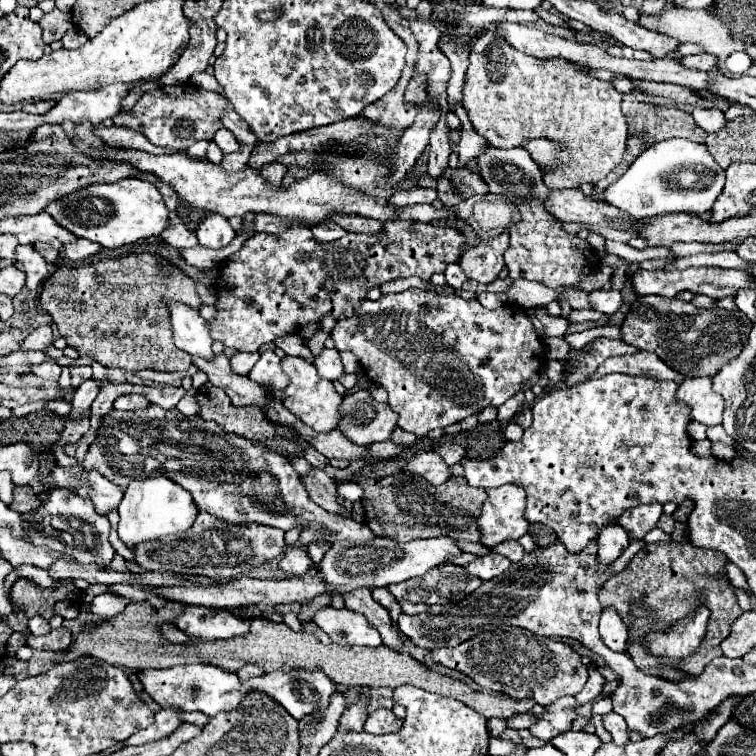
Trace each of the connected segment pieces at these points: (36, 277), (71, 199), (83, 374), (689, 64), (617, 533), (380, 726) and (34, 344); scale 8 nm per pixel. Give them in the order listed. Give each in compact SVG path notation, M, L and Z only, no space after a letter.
M19 245L13 265L27 275L27 287L39 287L49 277L49 265L33 245Z
M137 177L121 179L117 183L97 183L77 193L69 193L65 199L51 203L45 211L73 235L97 241L105 249L117 249L139 239L157 237L161 231L171 227L169 209L157 187Z
M71 367L71 383L79 387L83 381L91 379L91 367Z
M701 53L701 55L687 55L679 61L683 67L687 69L701 69L701 71L709 71L711 67L715 67L715 57Z
M611 523L599 533L597 543L599 543L597 559L601 563L613 563L623 553L623 549L629 545L629 533L619 523Z
M377 709L365 721L365 733L371 733L371 735L395 733L399 729L401 729L401 721L395 717L391 709Z
M43 325L39 329L35 329L33 333L29 333L21 345L21 351L45 351L47 347L53 345L53 331L51 327Z

